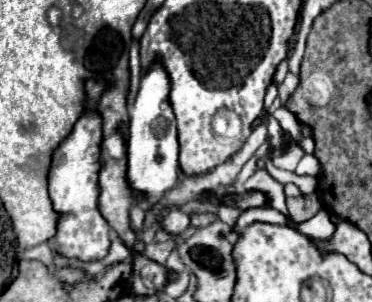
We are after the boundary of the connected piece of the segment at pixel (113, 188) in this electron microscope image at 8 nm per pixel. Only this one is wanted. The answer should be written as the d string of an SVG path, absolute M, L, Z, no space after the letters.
M100 151L100 213L108 221L108 225L120 235L120 239L134 249L134 233L128 223L128 207L140 199L126 183L126 159L110 159L106 151Z

